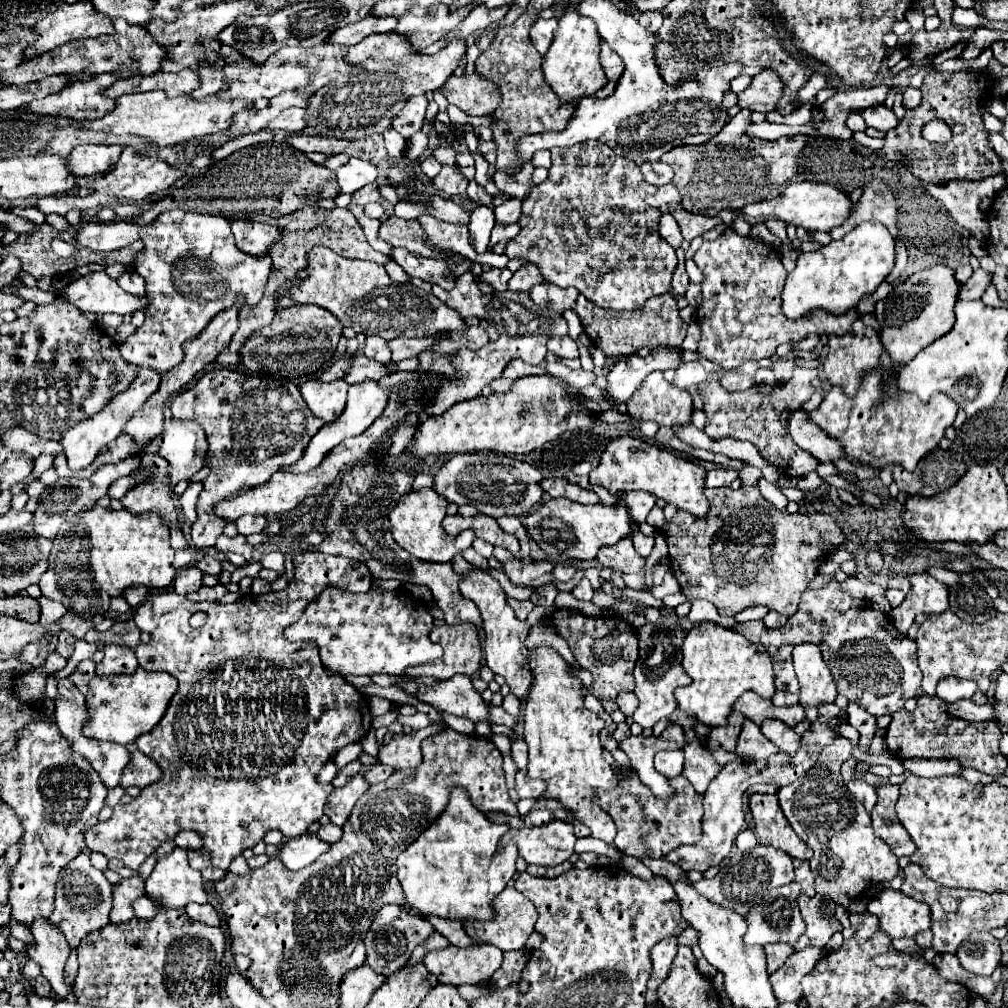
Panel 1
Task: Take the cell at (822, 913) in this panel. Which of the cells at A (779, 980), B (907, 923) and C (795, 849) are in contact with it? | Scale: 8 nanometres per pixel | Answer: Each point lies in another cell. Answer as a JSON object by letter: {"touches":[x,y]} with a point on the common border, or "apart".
{"A":{"touches":[817,946]},"B":"apart","C":"apart"}

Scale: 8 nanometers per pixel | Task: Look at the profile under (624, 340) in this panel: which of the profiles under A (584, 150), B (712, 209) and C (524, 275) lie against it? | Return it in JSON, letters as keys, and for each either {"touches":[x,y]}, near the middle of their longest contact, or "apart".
{"A":{"touches":[620,310]},"B":"apart","C":"apart"}

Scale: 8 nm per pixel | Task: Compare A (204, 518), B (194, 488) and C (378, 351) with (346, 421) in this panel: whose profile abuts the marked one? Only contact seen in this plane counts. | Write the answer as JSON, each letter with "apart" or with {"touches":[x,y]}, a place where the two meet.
{"A":{"touches":[305,447]},"B":"apart","C":"apart"}

